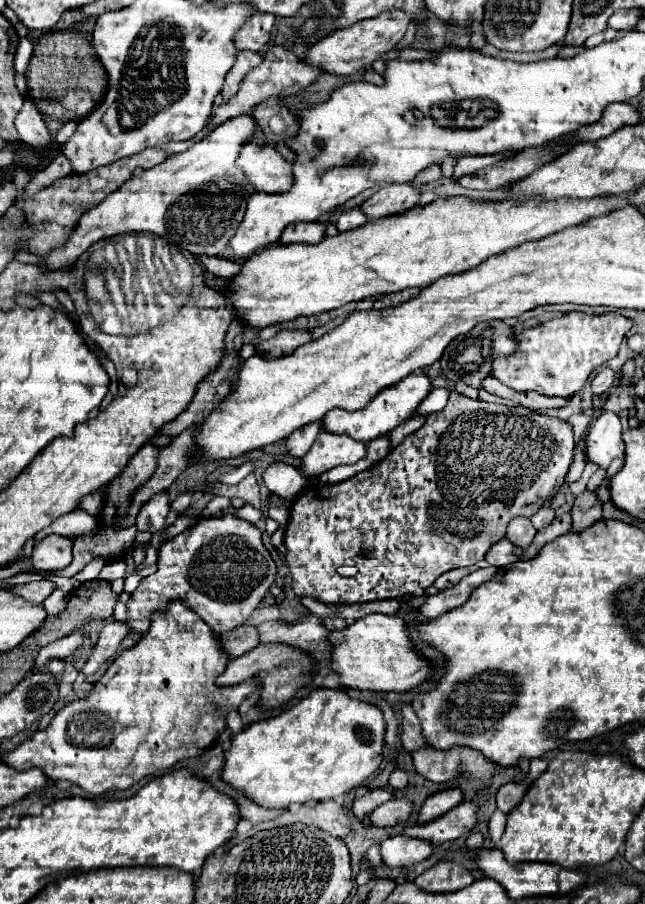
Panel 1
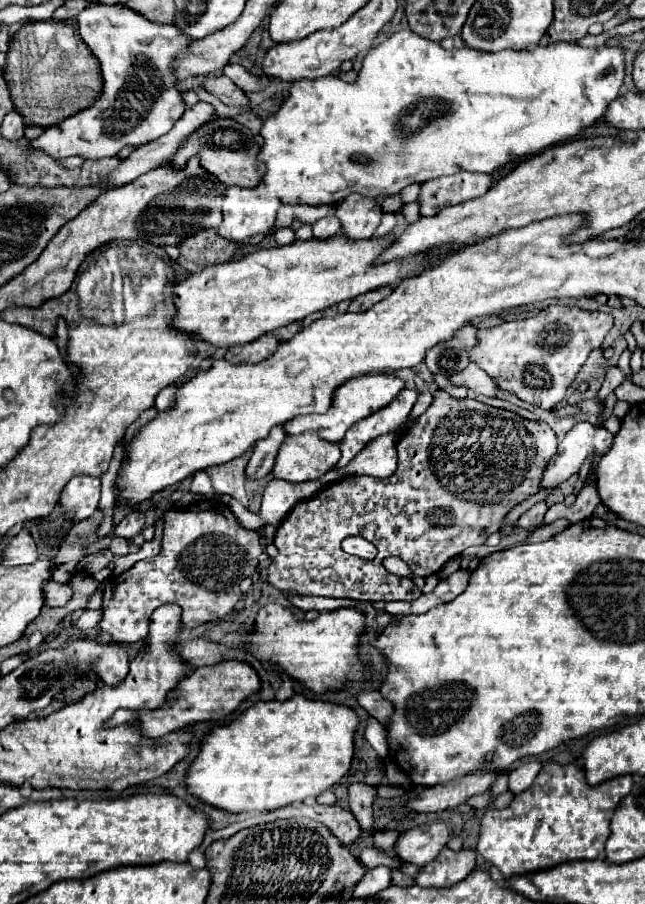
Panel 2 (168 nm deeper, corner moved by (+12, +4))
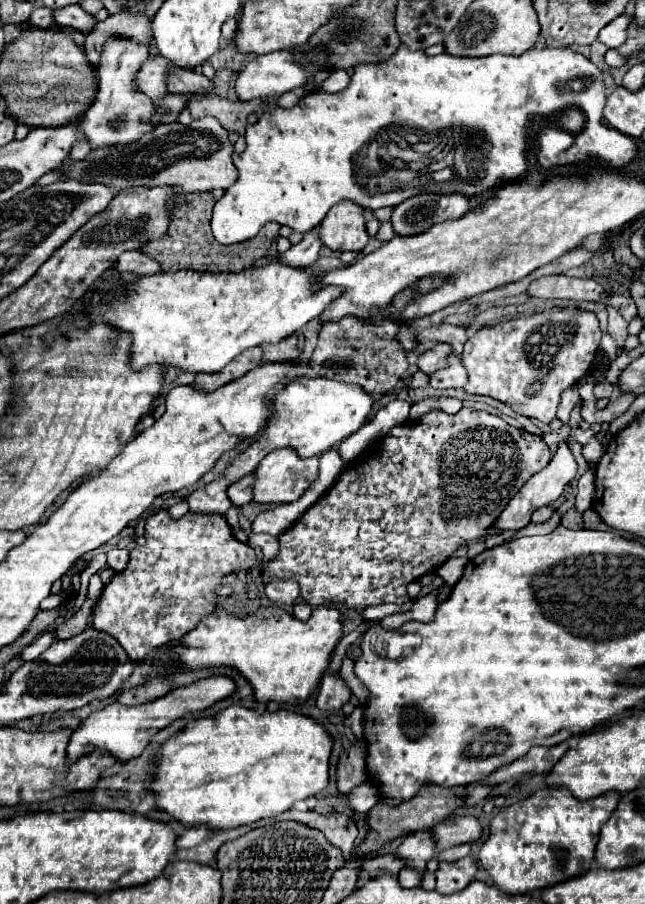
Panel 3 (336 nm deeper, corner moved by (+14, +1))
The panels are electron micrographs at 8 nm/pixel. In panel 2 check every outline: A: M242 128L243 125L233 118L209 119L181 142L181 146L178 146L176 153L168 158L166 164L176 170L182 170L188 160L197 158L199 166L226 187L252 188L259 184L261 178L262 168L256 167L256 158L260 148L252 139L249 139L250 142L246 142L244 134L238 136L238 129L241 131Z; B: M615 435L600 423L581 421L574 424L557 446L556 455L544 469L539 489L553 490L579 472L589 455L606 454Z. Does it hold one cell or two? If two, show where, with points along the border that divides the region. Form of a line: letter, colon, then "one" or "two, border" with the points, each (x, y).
A: one
B: one

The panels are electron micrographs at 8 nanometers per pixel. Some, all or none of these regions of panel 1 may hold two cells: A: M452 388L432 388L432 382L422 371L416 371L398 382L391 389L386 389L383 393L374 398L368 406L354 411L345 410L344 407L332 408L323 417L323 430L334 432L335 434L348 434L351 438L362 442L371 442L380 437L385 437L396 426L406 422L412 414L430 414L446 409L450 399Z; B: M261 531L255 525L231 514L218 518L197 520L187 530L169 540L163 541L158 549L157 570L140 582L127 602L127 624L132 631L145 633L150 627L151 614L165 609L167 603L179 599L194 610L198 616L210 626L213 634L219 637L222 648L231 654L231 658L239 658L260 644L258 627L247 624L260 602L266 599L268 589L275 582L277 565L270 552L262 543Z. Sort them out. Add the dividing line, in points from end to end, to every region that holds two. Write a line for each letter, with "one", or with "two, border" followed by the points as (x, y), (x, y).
A: two, border (433, 388), (419, 404), (415, 410), (416, 412)
B: two, border (245, 624), (239, 625), (218, 636)

